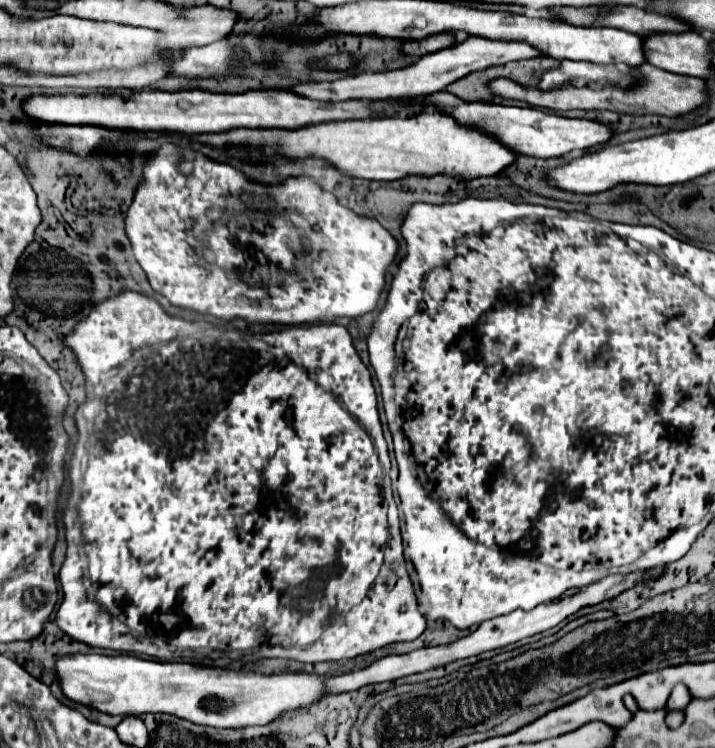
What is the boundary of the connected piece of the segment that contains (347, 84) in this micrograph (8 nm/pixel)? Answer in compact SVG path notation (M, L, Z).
M466 37L456 47L432 53L428 57L420 57L414 65L406 69L396 71L382 71L382 73L358 73L348 75L344 79L332 81L332 83L298 83L290 87L288 91L296 95L304 95L306 99L318 99L318 101L348 101L348 99L362 99L362 101L374 101L374 99L420 99L438 91L446 91L446 87L464 75L486 69L492 65L504 65L510 61L520 59L532 59L542 57L540 49L532 47L524 41L494 41L486 37Z

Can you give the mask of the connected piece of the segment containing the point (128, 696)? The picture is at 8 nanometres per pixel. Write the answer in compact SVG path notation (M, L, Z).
M64 655L54 665L56 677L62 693L74 703L86 705L90 709L108 715L144 715L144 713L168 713L198 725L208 727L248 727L248 725L268 725L272 719L284 715L284 711L294 711L308 707L324 697L324 683L328 677L308 675L308 673L282 673L282 675L258 675L258 673L236 673L230 669L188 665L188 663L156 663L132 655Z

